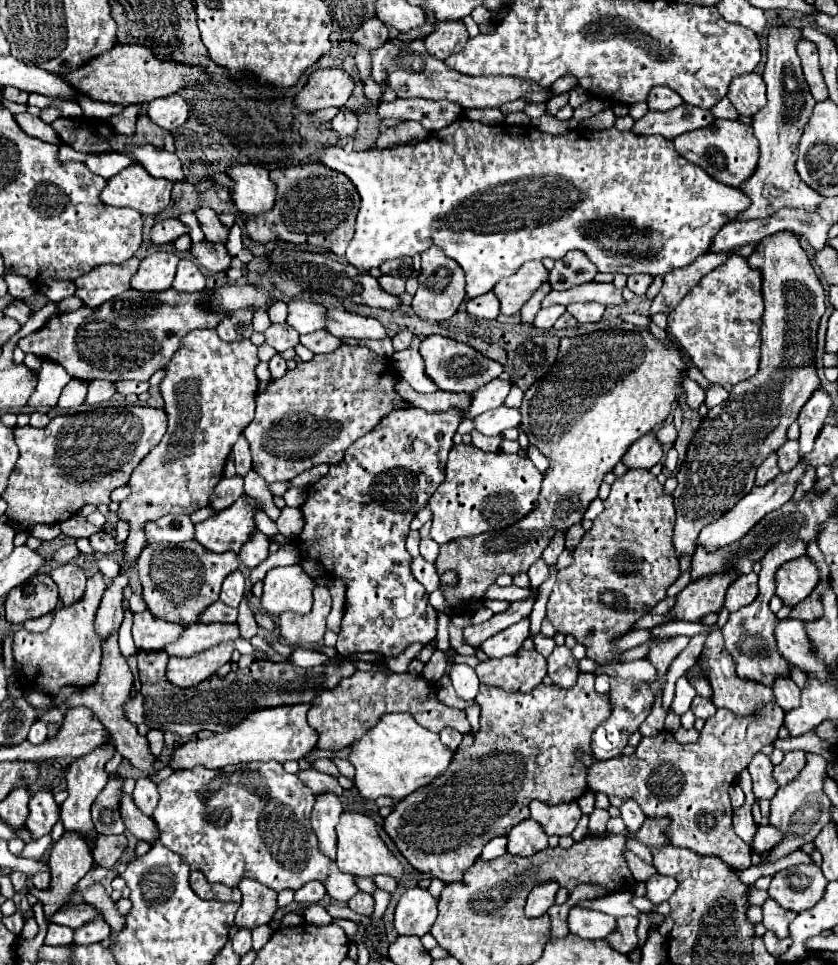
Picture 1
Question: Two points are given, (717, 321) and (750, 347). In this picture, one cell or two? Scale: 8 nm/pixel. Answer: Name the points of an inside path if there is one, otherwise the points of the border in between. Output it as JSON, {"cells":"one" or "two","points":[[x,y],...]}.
{"cells":"one","points":[[731,340]]}

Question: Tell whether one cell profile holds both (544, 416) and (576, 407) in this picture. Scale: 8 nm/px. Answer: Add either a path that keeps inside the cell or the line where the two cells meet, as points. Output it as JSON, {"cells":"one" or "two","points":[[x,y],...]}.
{"cells":"one","points":[[560,412]]}

